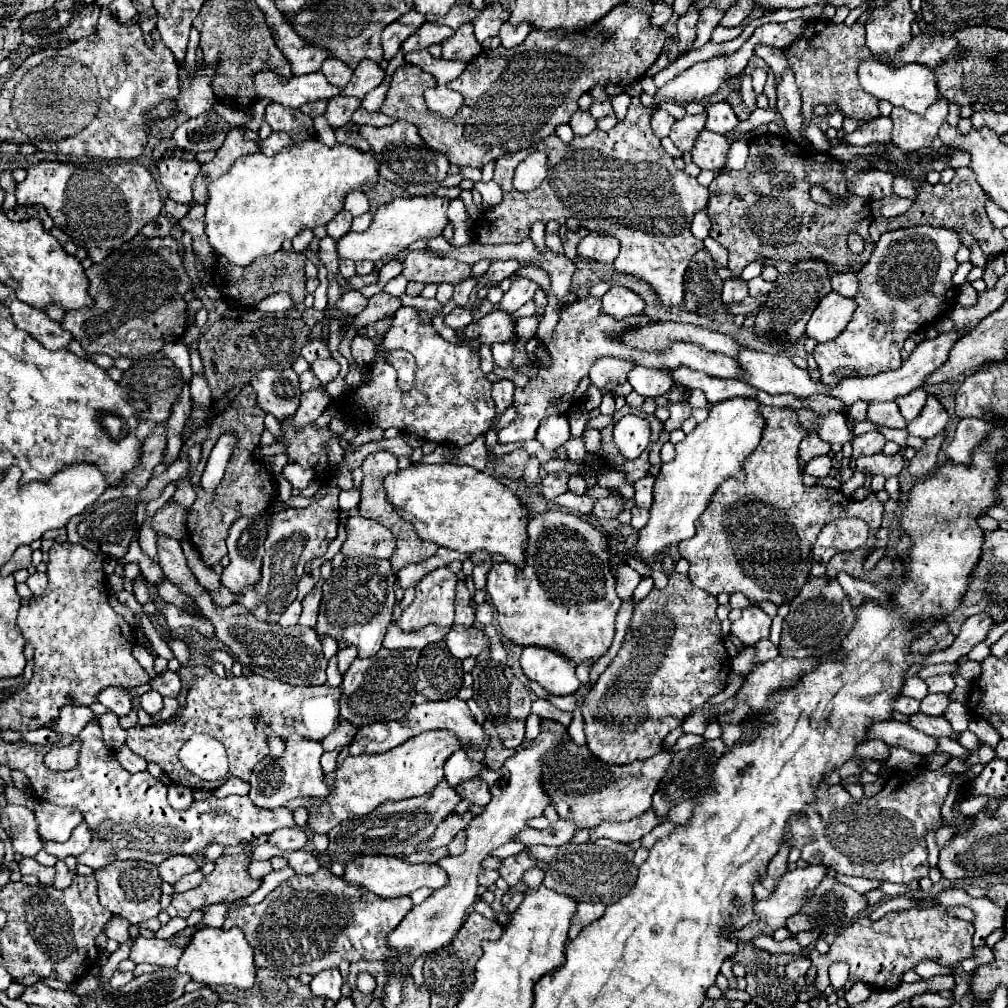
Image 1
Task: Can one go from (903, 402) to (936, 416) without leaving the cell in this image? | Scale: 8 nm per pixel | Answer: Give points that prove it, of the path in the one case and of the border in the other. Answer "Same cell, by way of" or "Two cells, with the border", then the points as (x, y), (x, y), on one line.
Two cells, with the border (909, 423), (912, 420), (915, 420), (918, 417), (918, 414), (920, 414), (920, 412), (923, 410), (924, 404), (926, 403), (927, 393)

